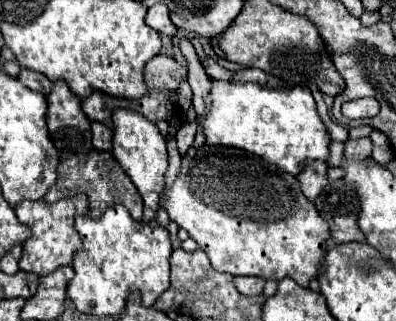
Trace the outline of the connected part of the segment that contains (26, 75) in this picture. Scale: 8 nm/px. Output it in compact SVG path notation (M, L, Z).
M22 68L18 80L20 80L24 86L28 86L30 90L34 90L34 92L42 92L44 96L48 96L48 94L52 92L52 82L50 82L44 74L40 74L40 72Z

